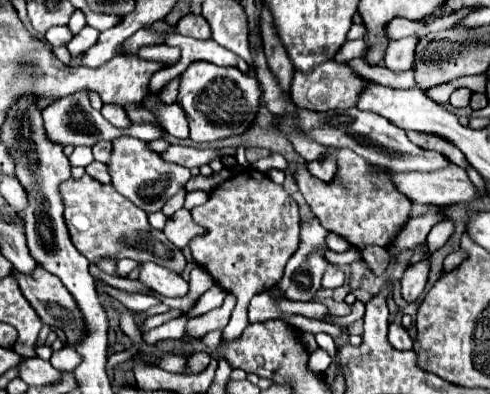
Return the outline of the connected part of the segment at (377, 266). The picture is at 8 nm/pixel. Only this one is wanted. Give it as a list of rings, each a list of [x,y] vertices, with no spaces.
[[[367,245],[367,247],[363,247],[363,249],[361,249],[361,257],[367,261],[369,269],[371,269],[375,275],[381,275],[381,273],[387,269],[389,261],[391,261],[389,251],[387,251],[385,247],[377,247],[377,245]]]

